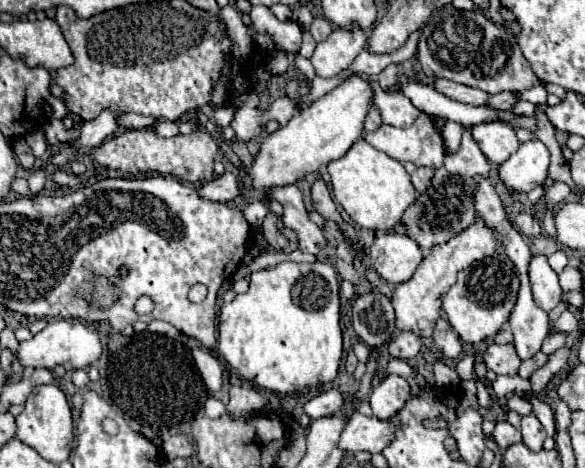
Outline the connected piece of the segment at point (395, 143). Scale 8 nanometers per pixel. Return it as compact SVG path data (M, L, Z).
M420 113L420 117L410 125L410 127L404 127L404 129L398 129L398 127L392 127L392 125L380 125L374 133L364 133L364 139L384 151L386 155L390 155L392 159L404 163L404 161L410 161L414 163L416 167L424 165L424 167L432 167L432 169L440 169L442 167L442 155L444 155L444 143L442 143L442 135L440 131L436 129L432 117Z

